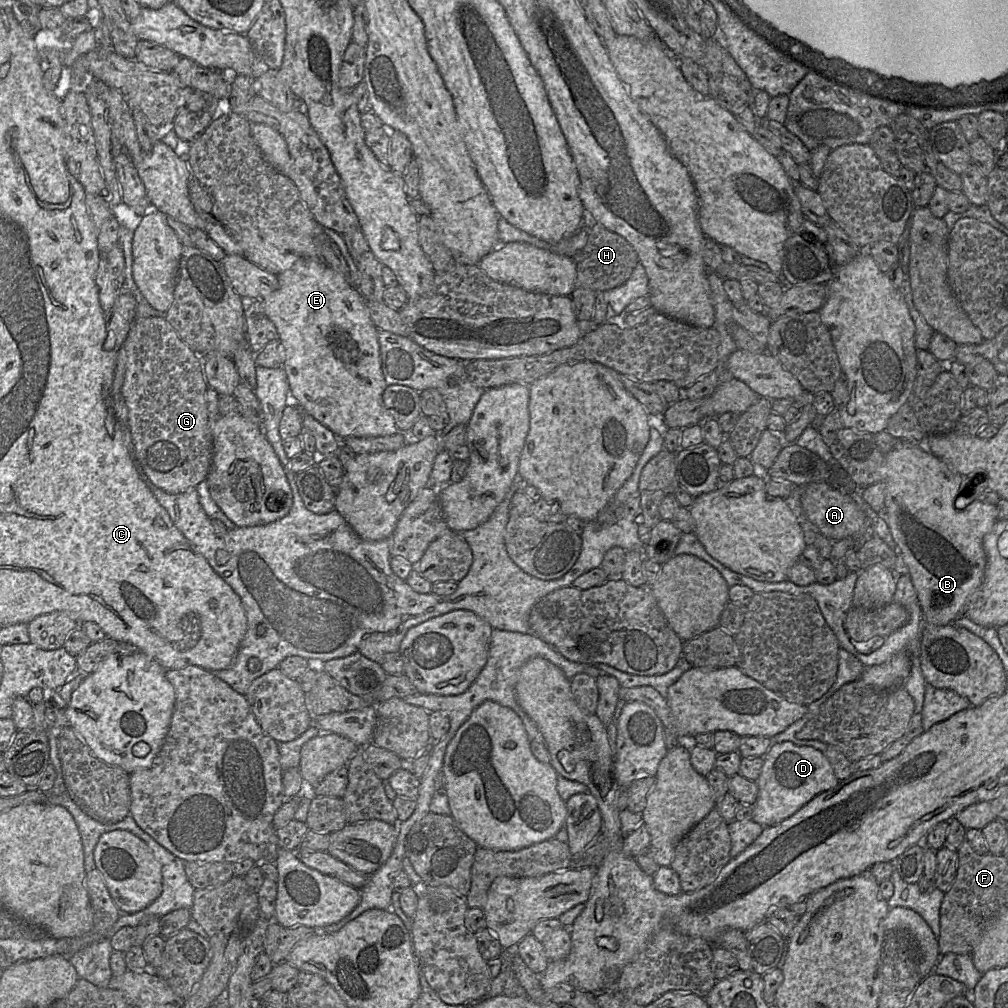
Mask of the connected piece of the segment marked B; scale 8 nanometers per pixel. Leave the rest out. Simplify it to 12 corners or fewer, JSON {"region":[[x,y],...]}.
{"region":[[899,440],[883,517],[923,626],[964,615],[996,505],[963,475]]}

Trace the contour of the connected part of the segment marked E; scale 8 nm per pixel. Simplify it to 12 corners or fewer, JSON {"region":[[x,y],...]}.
{"region":[[298,260],[261,301],[291,403],[339,439],[391,436],[358,289]]}

